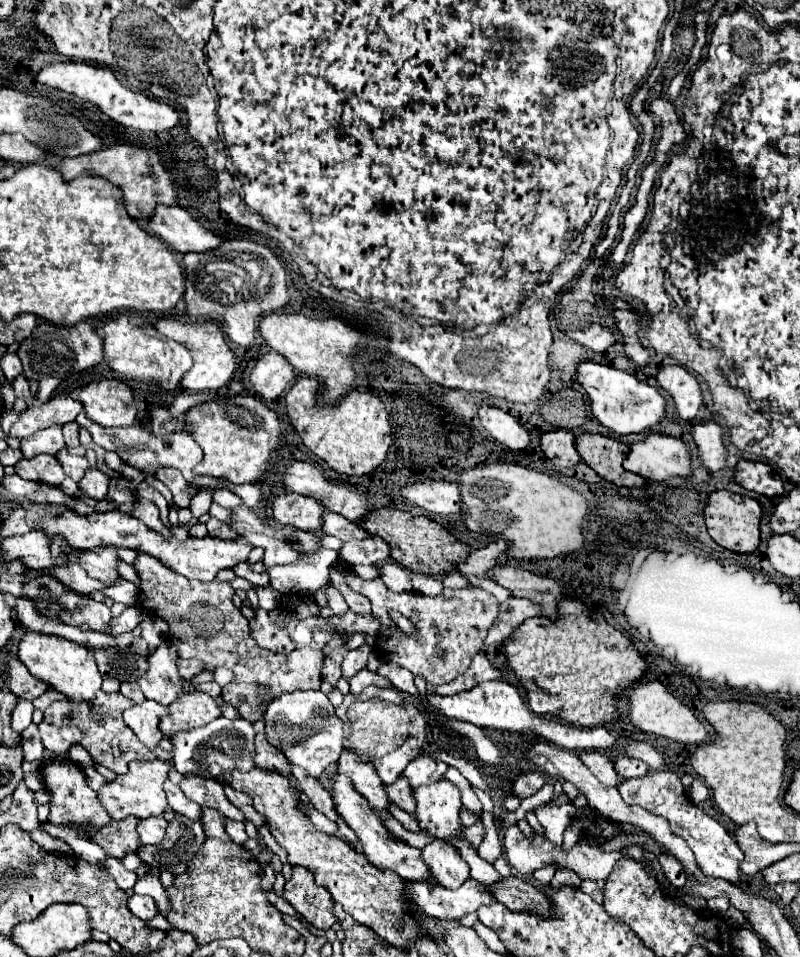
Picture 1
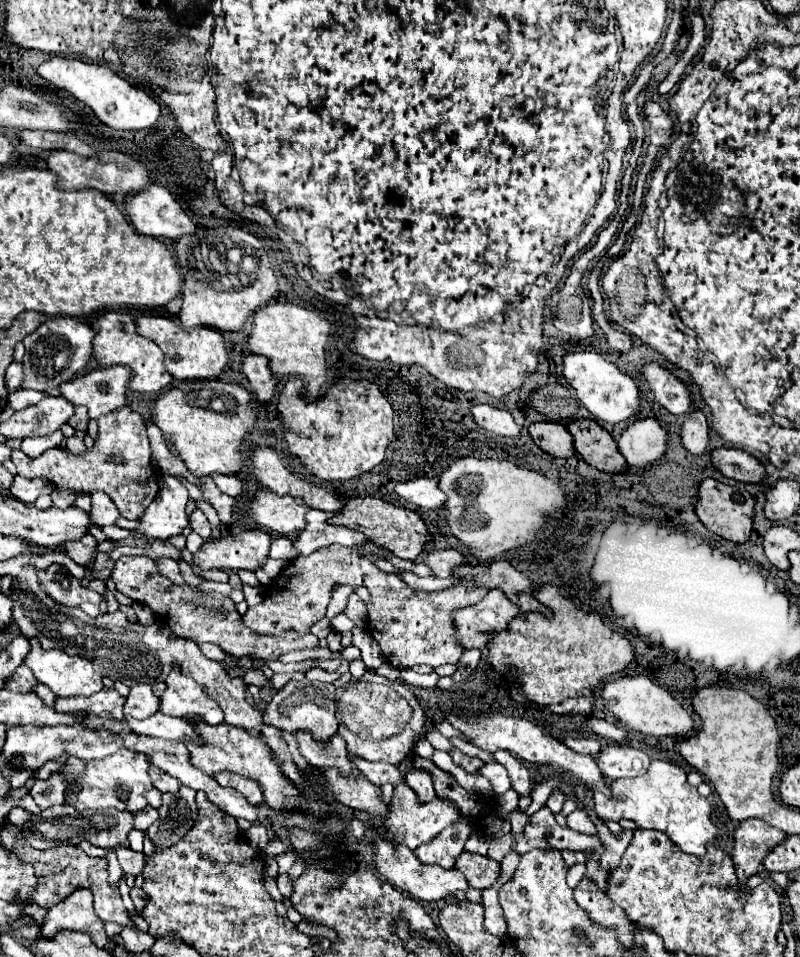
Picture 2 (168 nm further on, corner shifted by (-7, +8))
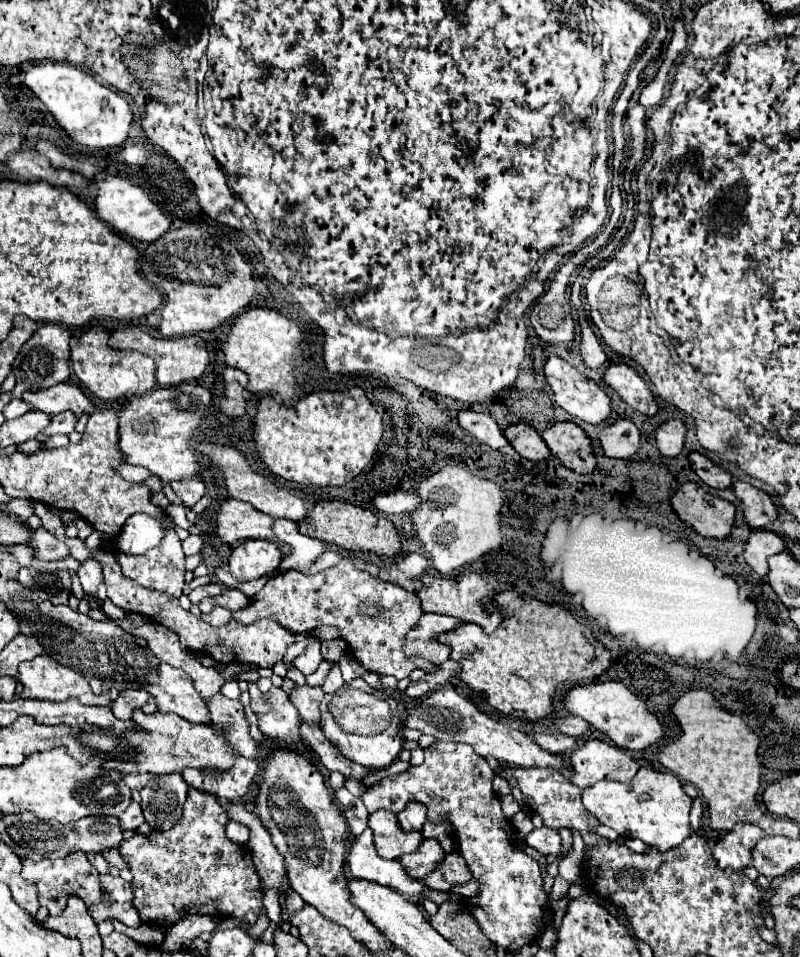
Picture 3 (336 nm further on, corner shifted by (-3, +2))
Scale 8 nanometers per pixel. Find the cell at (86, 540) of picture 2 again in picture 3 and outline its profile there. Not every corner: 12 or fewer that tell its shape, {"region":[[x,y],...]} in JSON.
{"region":[[36,528],[30,542],[36,558],[58,562],[70,556],[64,542],[46,528]]}

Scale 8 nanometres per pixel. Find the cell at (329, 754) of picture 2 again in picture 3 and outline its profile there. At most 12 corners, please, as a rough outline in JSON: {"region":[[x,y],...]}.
{"region":[[250,684],[260,730],[284,744],[298,744],[300,716],[288,694]]}

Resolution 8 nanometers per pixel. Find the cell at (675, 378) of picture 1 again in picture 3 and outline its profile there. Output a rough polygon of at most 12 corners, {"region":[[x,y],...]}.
{"region":[[626,364],[604,372],[624,402],[656,416],[658,402],[648,382]]}

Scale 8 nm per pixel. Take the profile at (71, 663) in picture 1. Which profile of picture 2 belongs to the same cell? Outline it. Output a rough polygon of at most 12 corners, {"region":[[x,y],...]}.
{"region":[[36,638],[24,664],[60,698],[92,696],[102,676],[90,660]]}

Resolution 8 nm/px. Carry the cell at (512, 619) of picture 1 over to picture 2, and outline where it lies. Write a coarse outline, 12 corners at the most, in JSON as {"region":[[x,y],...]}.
{"region":[[504,592],[452,614],[456,640],[484,650],[518,608]]}

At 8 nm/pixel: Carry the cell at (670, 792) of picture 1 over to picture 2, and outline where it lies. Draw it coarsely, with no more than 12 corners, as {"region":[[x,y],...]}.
{"region":[[652,760],[592,792],[602,820],[660,830],[686,854],[720,840],[686,772]]}

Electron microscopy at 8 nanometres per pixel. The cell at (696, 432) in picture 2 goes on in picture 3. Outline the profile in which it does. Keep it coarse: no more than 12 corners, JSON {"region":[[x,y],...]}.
{"region":[[668,420],[656,430],[664,456],[684,448],[686,424]]}

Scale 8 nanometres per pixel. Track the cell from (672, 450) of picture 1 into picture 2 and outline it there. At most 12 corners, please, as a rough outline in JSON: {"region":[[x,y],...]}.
{"region":[[654,418],[632,422],[620,436],[630,466],[666,452],[668,434]]}

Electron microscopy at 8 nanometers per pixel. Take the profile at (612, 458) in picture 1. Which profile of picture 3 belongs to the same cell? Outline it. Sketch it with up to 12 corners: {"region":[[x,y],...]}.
{"region":[[556,422],[542,438],[566,468],[596,470],[592,440],[574,422]]}

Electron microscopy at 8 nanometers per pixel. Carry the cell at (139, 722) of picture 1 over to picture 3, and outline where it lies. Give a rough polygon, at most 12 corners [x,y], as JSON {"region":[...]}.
{"region":[[142,688],[122,690],[112,704],[118,720],[132,720],[150,698]]}

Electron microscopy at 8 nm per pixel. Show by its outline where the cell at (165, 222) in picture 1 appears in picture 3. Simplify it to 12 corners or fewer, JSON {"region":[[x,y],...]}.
{"region":[[132,180],[96,182],[98,218],[150,244],[172,222]]}

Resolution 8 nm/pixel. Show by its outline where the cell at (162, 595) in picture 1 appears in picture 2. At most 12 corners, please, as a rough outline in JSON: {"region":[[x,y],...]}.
{"region":[[146,556],[110,576],[180,638],[240,658],[319,647],[313,634],[256,634],[222,594],[176,586]]}

